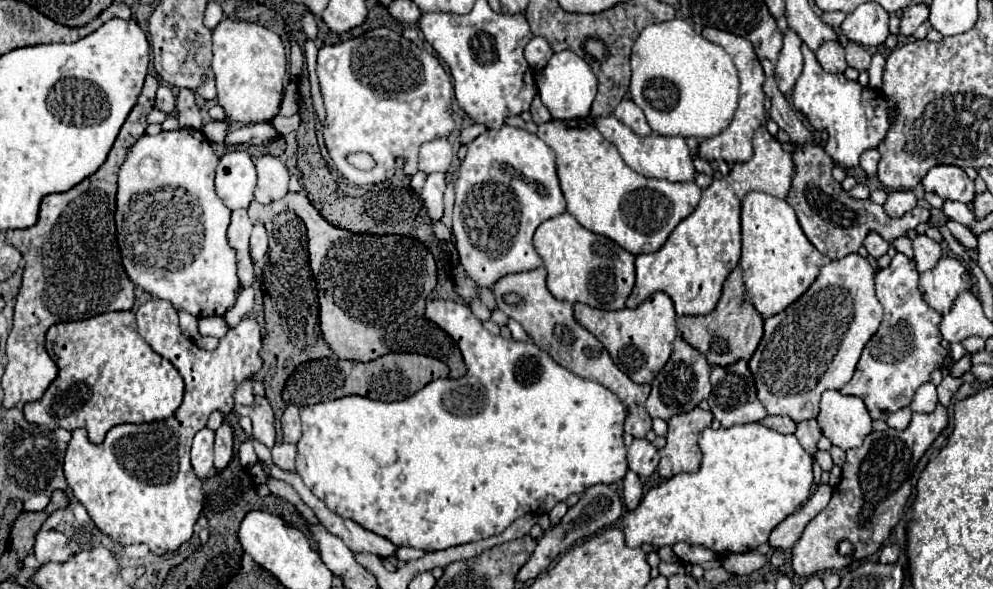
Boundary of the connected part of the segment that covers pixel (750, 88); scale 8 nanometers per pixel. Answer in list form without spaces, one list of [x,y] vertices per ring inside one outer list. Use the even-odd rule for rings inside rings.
[[[705,27],[703,29],[703,37],[709,39],[711,43],[717,43],[721,45],[731,57],[733,57],[733,63],[735,67],[739,69],[739,79],[741,79],[741,87],[739,87],[739,107],[735,111],[735,117],[731,121],[731,125],[719,133],[717,137],[711,137],[711,139],[705,139],[701,145],[699,145],[699,157],[703,157],[705,161],[717,161],[717,159],[723,159],[725,163],[745,163],[753,157],[753,135],[755,131],[763,125],[765,121],[765,107],[763,107],[763,99],[765,99],[765,93],[763,93],[763,83],[765,83],[765,73],[761,69],[761,63],[753,51],[753,45],[739,37],[739,35],[733,35],[733,33],[727,33],[727,31],[719,31],[719,29],[713,29],[713,27]]]

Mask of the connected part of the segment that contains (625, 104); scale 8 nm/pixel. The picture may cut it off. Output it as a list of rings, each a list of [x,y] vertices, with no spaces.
[[[623,99],[623,101],[615,107],[613,115],[615,115],[621,123],[625,123],[629,129],[633,129],[637,135],[651,135],[651,127],[647,125],[647,119],[645,119],[643,111],[641,111],[631,99]]]

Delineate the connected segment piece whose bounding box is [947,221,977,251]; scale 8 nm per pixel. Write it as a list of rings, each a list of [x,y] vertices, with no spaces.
[[[947,221],[947,227],[949,227],[949,231],[955,235],[955,239],[957,239],[967,251],[977,249],[977,237],[975,237],[967,227],[963,227],[963,225],[955,223],[955,221]]]

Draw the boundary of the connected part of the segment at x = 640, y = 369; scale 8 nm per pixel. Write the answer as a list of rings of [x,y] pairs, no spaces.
[[[653,293],[637,309],[619,309],[603,311],[589,307],[585,303],[575,303],[575,319],[587,331],[591,331],[603,347],[609,351],[615,365],[635,383],[651,383],[653,377],[663,369],[671,351],[673,339],[676,338],[676,313],[673,301],[667,293]]]

